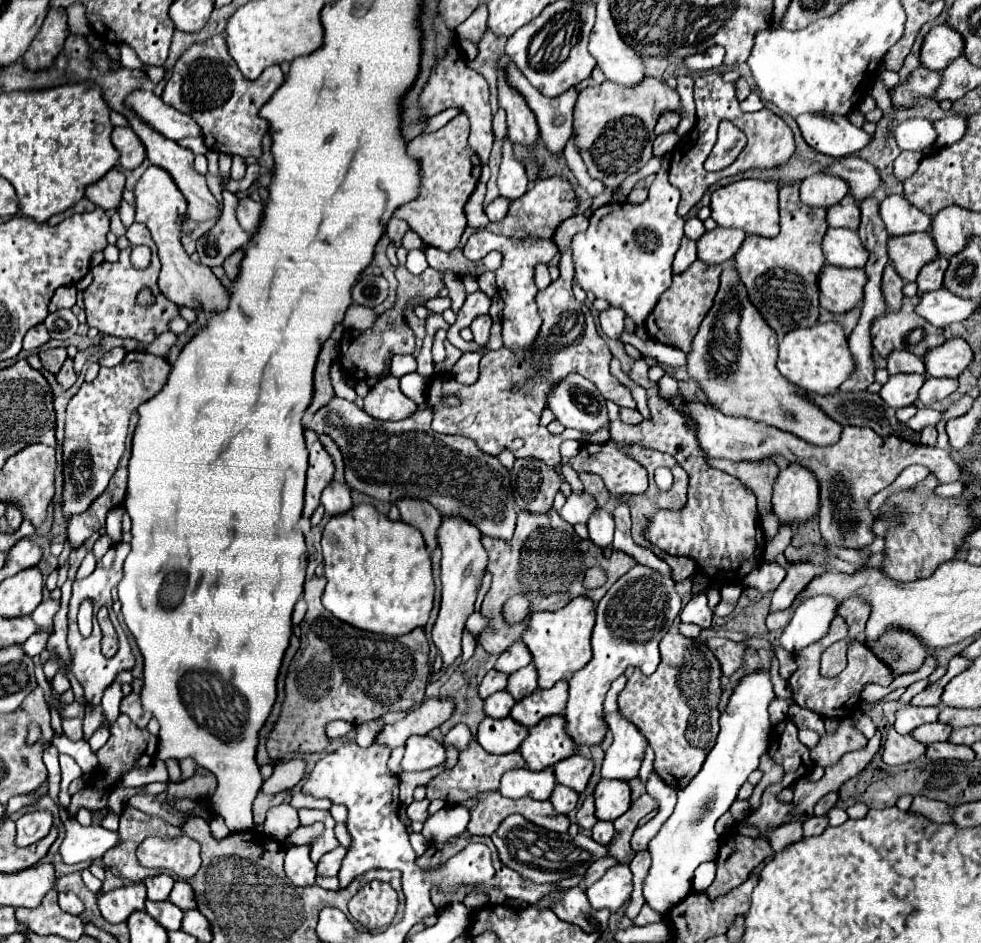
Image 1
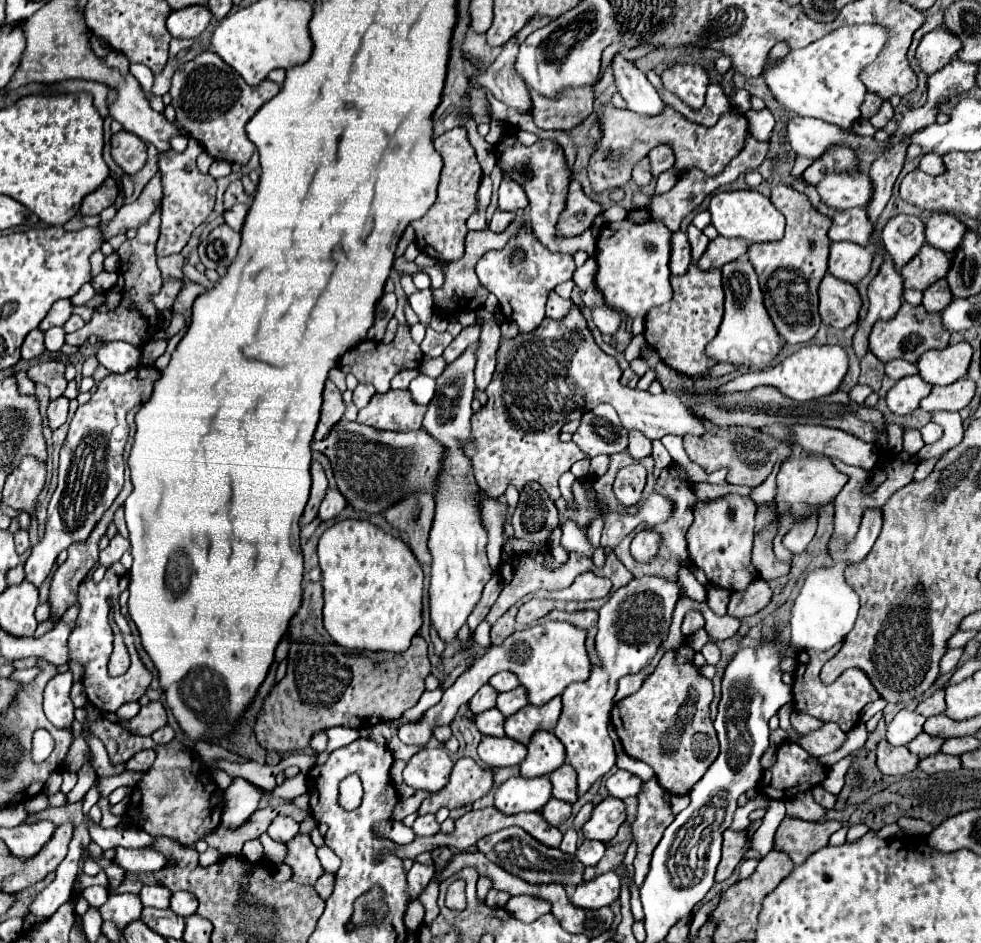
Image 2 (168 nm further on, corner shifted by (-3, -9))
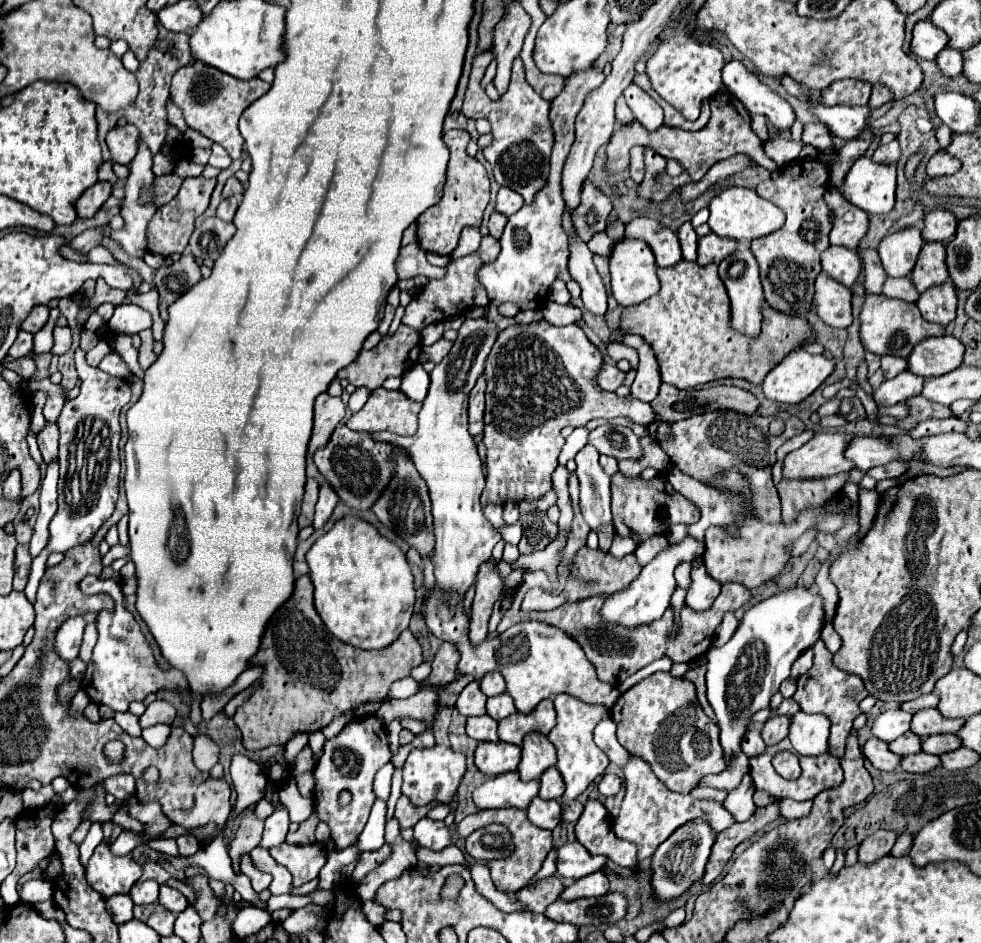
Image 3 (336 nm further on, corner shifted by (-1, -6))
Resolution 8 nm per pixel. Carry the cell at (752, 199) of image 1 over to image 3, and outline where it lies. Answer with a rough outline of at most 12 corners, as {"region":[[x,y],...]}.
{"region":[[728,187],[710,203],[712,233],[756,239],[784,213],[756,191]]}

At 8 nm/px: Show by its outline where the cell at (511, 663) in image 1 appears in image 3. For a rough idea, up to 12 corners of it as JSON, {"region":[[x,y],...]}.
{"region":[[488,673],[480,687],[488,697],[506,691],[500,673]]}

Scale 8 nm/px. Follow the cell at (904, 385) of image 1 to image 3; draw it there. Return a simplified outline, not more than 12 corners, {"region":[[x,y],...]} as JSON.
{"region":[[912,371],[884,381],[874,391],[878,407],[892,407],[922,391]]}

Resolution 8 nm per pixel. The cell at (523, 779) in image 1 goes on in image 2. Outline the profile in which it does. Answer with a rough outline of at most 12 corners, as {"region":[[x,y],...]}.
{"region":[[546,776],[508,778],[494,792],[504,814],[538,812],[552,798]]}

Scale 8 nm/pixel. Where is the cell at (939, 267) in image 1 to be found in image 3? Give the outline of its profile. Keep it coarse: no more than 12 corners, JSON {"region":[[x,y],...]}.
{"region":[[950,281],[930,287],[916,305],[926,321],[948,325],[956,317]]}

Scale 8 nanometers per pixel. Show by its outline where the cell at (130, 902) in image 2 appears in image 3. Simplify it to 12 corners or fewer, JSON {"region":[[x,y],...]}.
{"region":[[112,895],[106,909],[118,925],[132,915],[130,895]]}

